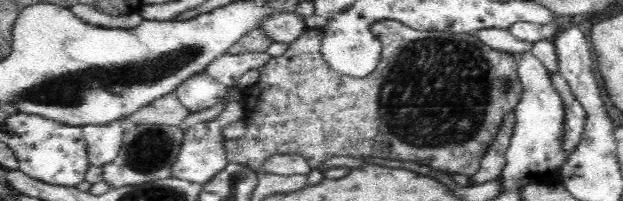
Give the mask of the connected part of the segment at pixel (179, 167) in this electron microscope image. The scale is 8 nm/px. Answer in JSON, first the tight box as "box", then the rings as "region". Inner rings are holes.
{"box":[171,99,244,185],"region":[[[232,99],[226,103],[226,110],[218,118],[208,122],[198,122],[198,124],[186,128],[179,156],[171,169],[171,177],[204,185],[224,171],[224,168],[229,164],[224,146],[224,127],[232,122],[243,120],[244,117],[243,103]]]}

